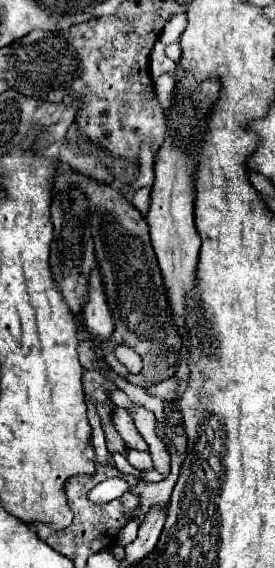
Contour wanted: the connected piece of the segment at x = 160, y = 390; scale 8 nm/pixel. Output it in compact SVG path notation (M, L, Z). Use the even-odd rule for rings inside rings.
M172 377L172 379L166 379L166 381L162 381L162 383L156 383L156 385L148 387L148 393L160 397L162 401L172 401L172 399L176 399L176 397L180 395L178 387L180 387L180 385L178 385L178 379Z

